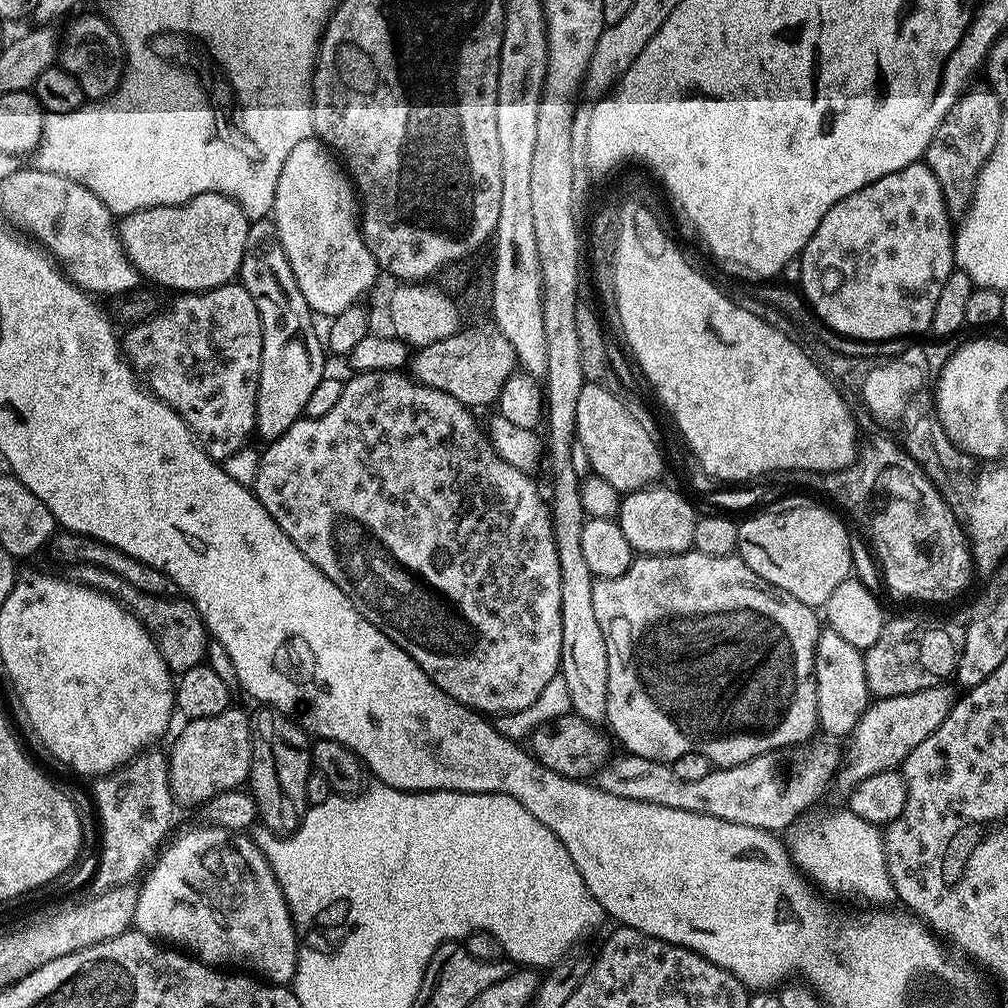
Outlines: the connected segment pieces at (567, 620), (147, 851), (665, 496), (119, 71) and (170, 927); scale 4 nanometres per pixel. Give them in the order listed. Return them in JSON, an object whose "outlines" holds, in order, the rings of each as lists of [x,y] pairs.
{"outlines":[[[[560,520],[560,530],[552,532],[558,550],[558,566],[562,582],[562,658],[560,672],[572,691],[571,711],[593,722],[606,717],[608,697],[608,667],[606,666],[606,638],[598,618],[594,618],[593,575],[586,558],[582,558],[582,530],[578,524]]],[[[145,750],[139,756],[133,756],[128,763],[116,771],[101,776],[90,788],[90,795],[98,817],[98,863],[94,884],[97,889],[115,888],[129,879],[131,872],[136,872],[144,864],[147,856],[157,853],[156,846],[163,840],[164,834],[172,824],[172,804],[174,797],[168,778],[168,758],[162,751]]],[[[649,486],[638,492],[629,492],[621,499],[618,523],[626,542],[637,553],[653,556],[671,556],[673,552],[686,552],[694,542],[694,526],[698,512],[680,492],[672,488]]],[[[103,15],[80,16],[64,32],[58,44],[58,64],[82,86],[85,97],[95,102],[112,94],[124,74],[124,45]]],[[[199,827],[194,832],[184,833],[174,844],[169,846],[164,854],[162,852],[159,855],[159,858],[161,858],[156,864],[156,869],[149,874],[144,882],[144,886],[139,887],[136,897],[136,909],[134,910],[135,931],[146,934],[157,942],[167,942],[169,945],[179,946],[181,949],[194,954],[197,960],[203,960],[206,964],[213,966],[235,966],[237,969],[247,970],[249,973],[255,974],[257,977],[273,984],[287,985],[292,977],[296,975],[298,929],[292,922],[288,903],[278,886],[278,878],[274,878],[274,872],[270,870],[266,858],[258,850],[256,843],[252,841],[251,835],[232,832],[228,828]]]]}

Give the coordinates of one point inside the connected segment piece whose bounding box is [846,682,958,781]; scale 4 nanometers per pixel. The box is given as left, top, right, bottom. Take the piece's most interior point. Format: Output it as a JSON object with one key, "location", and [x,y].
{"location":[888,730]}

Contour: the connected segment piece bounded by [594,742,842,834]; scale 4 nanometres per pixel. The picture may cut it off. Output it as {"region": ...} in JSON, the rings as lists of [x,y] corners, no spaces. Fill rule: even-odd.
{"region":[[[809,743],[799,751],[758,754],[758,758],[750,758],[750,762],[738,766],[713,767],[706,778],[694,782],[685,782],[675,776],[671,763],[626,754],[620,762],[613,761],[597,772],[594,783],[603,792],[618,794],[620,798],[634,798],[658,806],[670,806],[674,810],[690,810],[694,814],[710,814],[728,822],[758,826],[767,832],[780,834],[783,828],[791,829],[801,816],[819,805],[816,803],[827,794],[836,771],[839,768],[841,771],[842,756],[840,760],[839,750],[832,745],[835,743],[816,743]]]}

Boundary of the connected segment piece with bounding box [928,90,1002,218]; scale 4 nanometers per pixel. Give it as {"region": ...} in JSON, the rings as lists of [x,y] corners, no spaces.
{"region":[[[965,91],[949,109],[950,118],[944,118],[934,134],[932,140],[942,140],[946,146],[936,146],[936,166],[928,166],[928,168],[934,174],[934,178],[938,178],[944,191],[948,215],[953,218],[963,217],[968,211],[972,187],[976,184],[976,175],[998,142],[1002,115],[1000,108],[1002,104],[995,91]]]}

